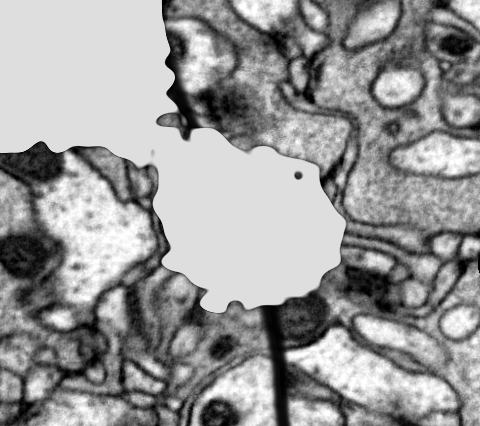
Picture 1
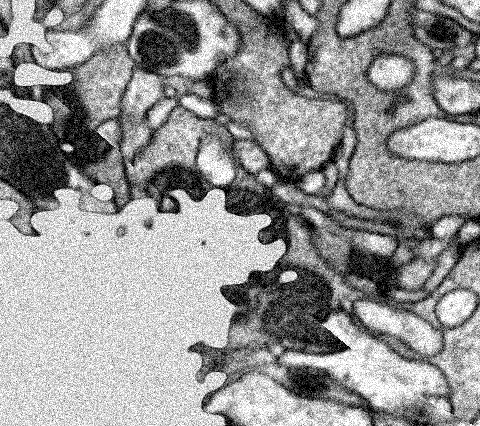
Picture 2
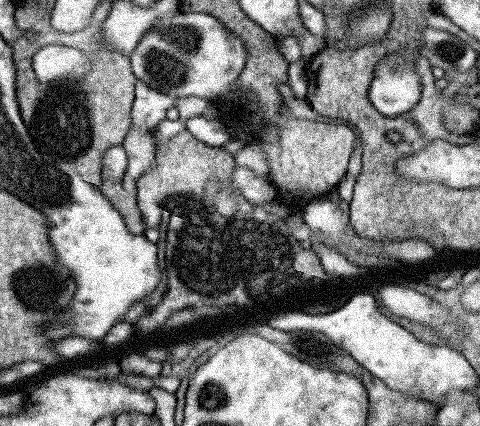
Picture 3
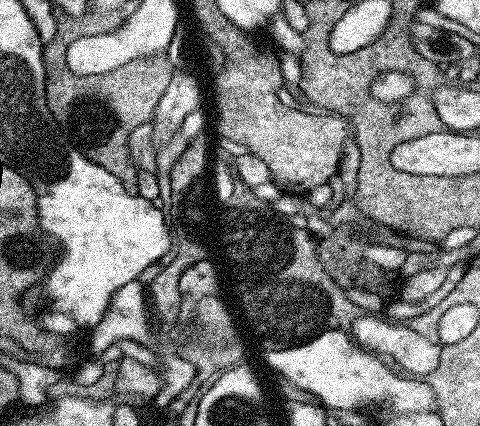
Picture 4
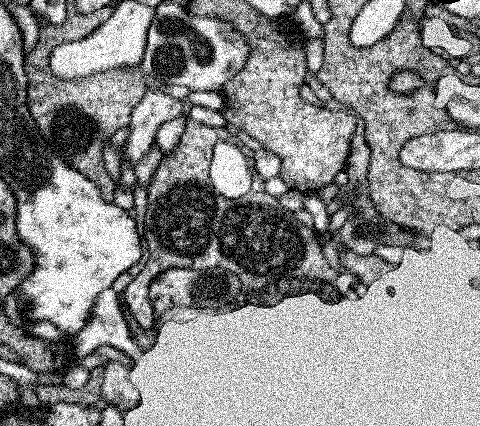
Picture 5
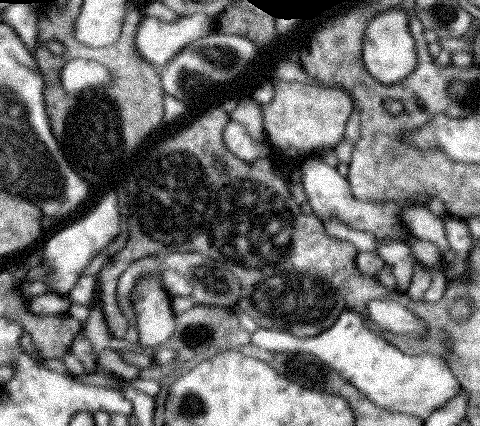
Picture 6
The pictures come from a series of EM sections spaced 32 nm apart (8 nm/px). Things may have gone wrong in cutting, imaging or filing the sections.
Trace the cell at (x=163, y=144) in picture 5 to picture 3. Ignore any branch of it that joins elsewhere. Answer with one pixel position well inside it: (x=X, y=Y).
(x=164, y=133)

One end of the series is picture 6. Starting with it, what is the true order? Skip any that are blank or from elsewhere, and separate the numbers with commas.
6, 3, 1, 2, 4, 5

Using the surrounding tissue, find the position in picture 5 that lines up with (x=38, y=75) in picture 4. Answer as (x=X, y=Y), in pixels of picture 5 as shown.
(x=21, y=80)

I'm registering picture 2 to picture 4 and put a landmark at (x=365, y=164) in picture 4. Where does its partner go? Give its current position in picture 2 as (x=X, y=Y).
(x=360, y=150)

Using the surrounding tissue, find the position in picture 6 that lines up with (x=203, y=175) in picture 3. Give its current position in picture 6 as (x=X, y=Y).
(x=197, y=134)

